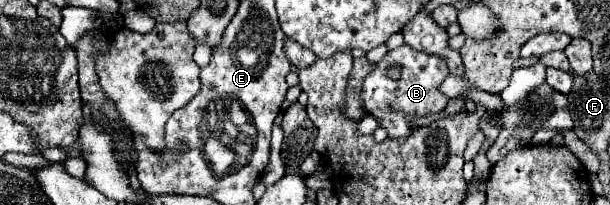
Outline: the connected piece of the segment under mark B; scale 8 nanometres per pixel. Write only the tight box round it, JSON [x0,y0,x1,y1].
[362,45,448,141]

